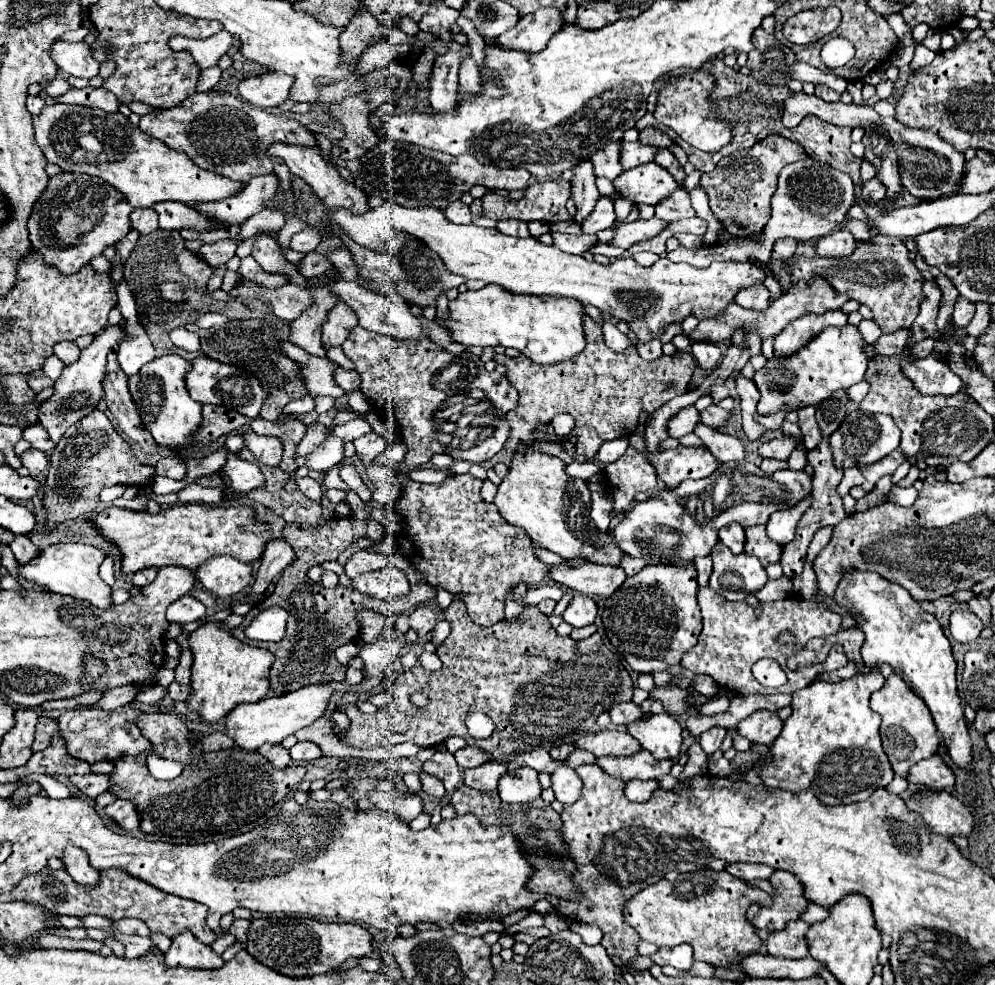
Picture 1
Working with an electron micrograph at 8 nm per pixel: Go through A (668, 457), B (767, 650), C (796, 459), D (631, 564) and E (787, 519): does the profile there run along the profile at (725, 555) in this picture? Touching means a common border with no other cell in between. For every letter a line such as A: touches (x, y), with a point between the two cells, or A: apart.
A: apart
B: touches (722, 595)
C: apart
D: apart
E: apart

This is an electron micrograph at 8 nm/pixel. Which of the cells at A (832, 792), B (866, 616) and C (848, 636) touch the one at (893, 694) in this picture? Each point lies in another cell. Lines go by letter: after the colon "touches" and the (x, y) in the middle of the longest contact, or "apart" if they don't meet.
A: touches (879, 727)
B: touches (924, 703)
C: apart

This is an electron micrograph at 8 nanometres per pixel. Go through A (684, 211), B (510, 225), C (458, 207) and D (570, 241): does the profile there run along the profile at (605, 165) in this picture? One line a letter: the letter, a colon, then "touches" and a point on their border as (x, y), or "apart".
A: apart
B: apart
C: apart
D: apart

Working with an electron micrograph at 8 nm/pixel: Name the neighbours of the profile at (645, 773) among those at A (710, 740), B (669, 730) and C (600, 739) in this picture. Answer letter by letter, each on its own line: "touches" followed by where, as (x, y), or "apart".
A: apart
B: touches (655, 757)
C: touches (620, 757)

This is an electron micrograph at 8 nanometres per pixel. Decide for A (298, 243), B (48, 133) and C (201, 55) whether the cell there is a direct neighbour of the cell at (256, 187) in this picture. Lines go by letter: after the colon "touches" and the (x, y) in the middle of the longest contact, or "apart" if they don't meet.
A: apart
B: touches (217, 200)
C: apart

